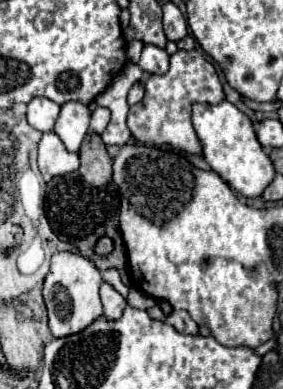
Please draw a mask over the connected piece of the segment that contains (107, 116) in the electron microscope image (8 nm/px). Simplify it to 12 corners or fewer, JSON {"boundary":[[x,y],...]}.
{"boundary":[[99,106],[91,116],[91,132],[103,134],[111,110]]}

